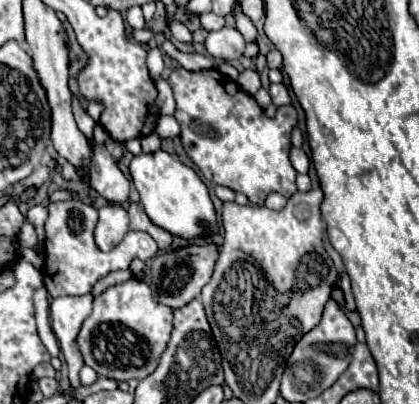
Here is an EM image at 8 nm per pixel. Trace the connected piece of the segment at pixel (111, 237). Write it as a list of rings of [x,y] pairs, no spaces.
[[[105,204],[103,208],[99,208],[95,242],[103,252],[115,248],[127,232],[129,232],[129,216],[121,204]]]

